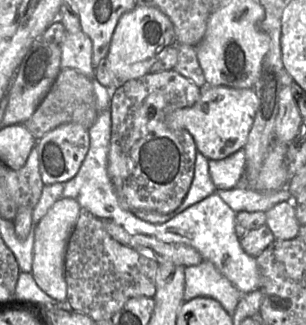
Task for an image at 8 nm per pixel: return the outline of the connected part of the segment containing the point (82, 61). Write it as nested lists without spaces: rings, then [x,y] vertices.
[[[82,31],[75,33],[67,32],[61,47],[61,69],[72,68],[85,76],[95,76],[95,69],[92,64],[92,42]]]

